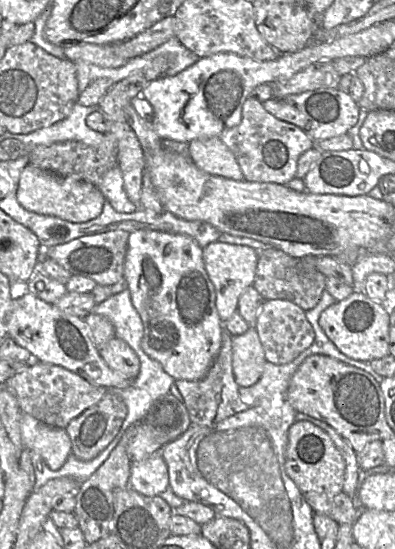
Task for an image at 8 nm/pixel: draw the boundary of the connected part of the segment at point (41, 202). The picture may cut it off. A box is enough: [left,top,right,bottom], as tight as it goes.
[16,165,106,223]

